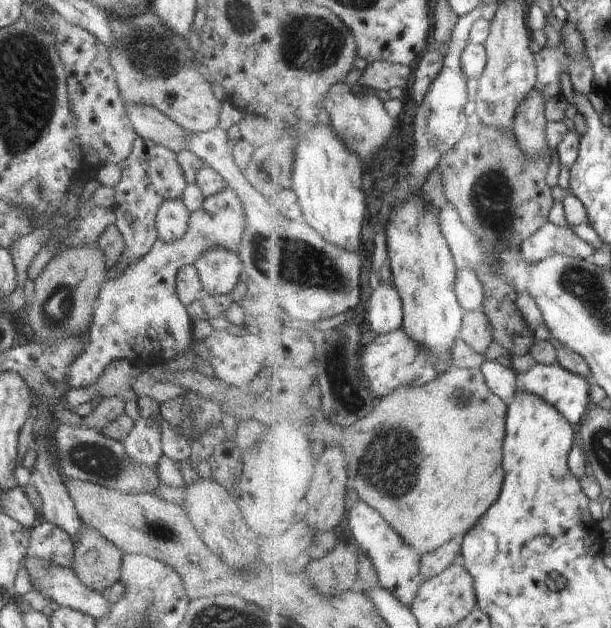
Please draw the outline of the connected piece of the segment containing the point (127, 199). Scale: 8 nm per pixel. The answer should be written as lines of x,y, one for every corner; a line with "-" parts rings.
139,136
139,139
133,143
133,151
129,153
129,157
123,163
119,163
119,166
122,172
120,173
121,181
114,189
114,211
116,212
114,225
119,229
125,247
117,265
113,265
106,271
106,279
117,277
123,269
129,267
131,261
137,261
151,251
151,247
159,239
157,227
155,227
159,207
167,201
181,199
187,184
183,177
183,171
177,163
176,153
149,138

